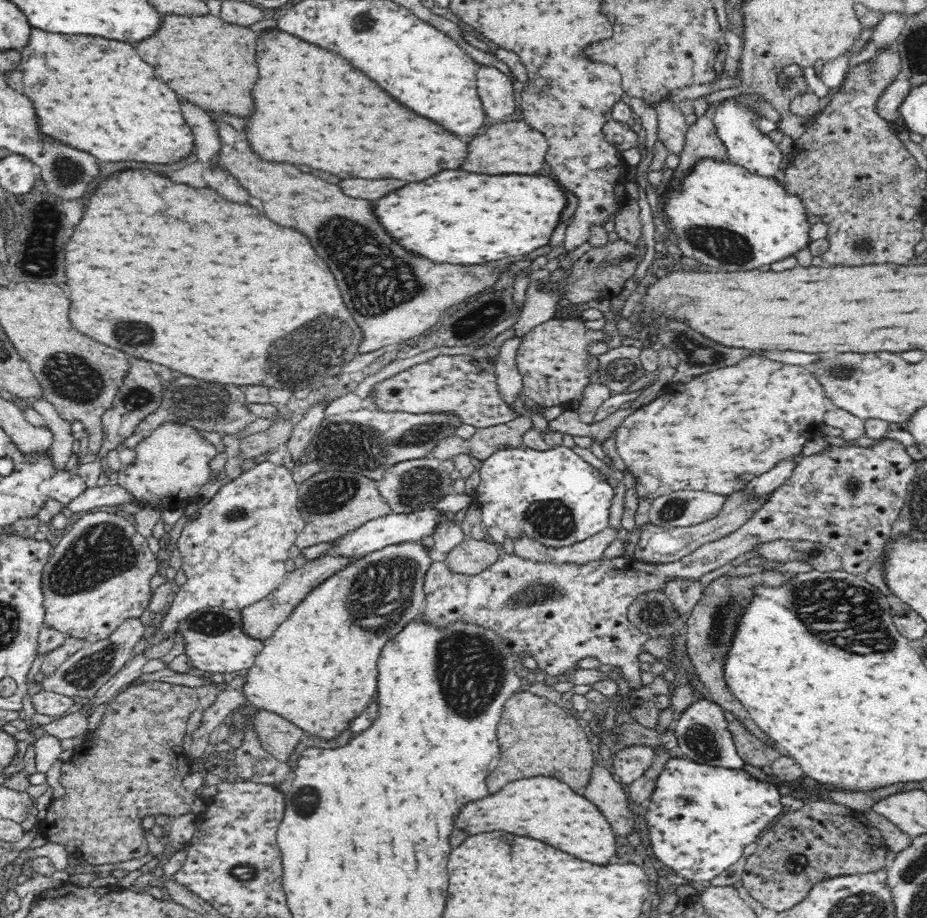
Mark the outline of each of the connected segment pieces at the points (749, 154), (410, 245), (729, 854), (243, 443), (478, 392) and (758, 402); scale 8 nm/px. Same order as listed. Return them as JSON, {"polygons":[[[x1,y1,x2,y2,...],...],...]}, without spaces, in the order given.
{"polygons":[[[730,97,716,106,714,112,714,126,718,138,727,148,727,160,730,163,738,164,746,168,748,172,758,176,773,177,778,172,783,154,779,145,775,144,770,137,761,130,758,130,755,120,760,116,750,106,743,106]],[[444,170,418,184,408,184,382,196,374,202,374,214,378,216,378,222,382,222,386,232,408,252,440,264,448,262,472,266,508,256,530,255,532,250,548,244,564,206,566,198,562,188,546,176,484,176,468,174,464,170]],[[686,757,669,759,658,776,652,798,646,804,646,824,654,854,660,862,677,873,677,879,707,884,742,859,744,848,756,841,761,832,786,811,780,803,781,797,776,784,756,780,743,769,712,767,690,761]],[[290,418,272,424,267,430,239,439,242,458,255,458,266,452,274,452,290,438,295,425]],[[473,354,438,355,435,358,413,365,395,376,376,383,372,392,374,404,384,412,447,412,455,414,462,423,472,424,477,429,504,424,518,417,535,412,542,418,542,407,524,396,517,396,514,406,509,406,500,395,496,384,494,364]],[[746,358,738,362,736,366,725,366,718,370,711,370,685,383,674,383,663,388,663,394,647,406,641,407,626,417,615,430,615,445,618,456,626,465,627,472,633,474,636,480,636,492,638,498,658,498,682,490,706,491,722,496,732,494,744,488,750,480,768,472,773,466,782,460,790,460,798,455,808,440,814,438,824,424,825,412,829,409,824,387,802,366,786,366,780,362,772,362,766,358]]]}

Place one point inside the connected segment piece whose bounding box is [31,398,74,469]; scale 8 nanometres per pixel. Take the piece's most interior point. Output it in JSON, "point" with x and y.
{"point":[61,448]}

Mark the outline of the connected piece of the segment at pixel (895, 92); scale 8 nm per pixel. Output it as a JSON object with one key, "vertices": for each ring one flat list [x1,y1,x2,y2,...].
{"vertices":[[896,78,880,95,876,108,877,113,890,123,899,125,901,127,903,118,899,115,899,108,910,92,910,81,906,78]]}

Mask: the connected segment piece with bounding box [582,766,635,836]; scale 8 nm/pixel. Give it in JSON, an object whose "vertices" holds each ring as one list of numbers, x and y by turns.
{"vertices":[[594,766,590,782,586,786,586,796,592,804,598,806,598,810,606,816,606,820,612,824,616,834,626,836,634,830,634,814,630,811,630,800,626,798,626,792,618,784,610,770,604,766]]}

